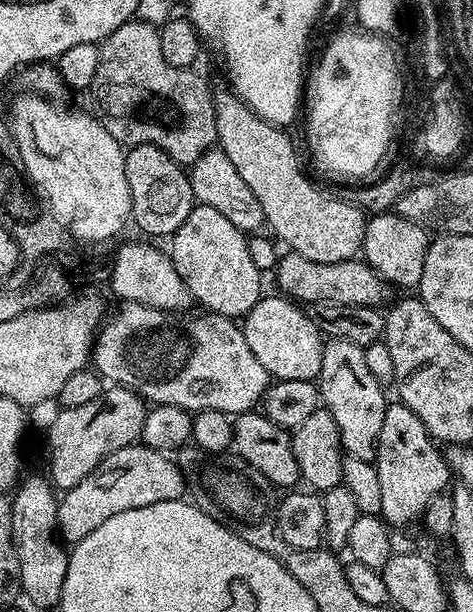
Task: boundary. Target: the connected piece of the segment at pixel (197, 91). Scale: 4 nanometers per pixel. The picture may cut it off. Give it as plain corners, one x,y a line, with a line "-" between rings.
132,17
113,29
113,33
109,33
109,37
98,44
98,48
97,73
90,90
95,91
96,101
108,111
107,119
105,118
107,132
124,148
148,143
164,150
177,164
190,165
216,146
217,121
213,87
198,75
198,70
174,67
169,65
169,61
165,61
156,24
144,23
142,19

